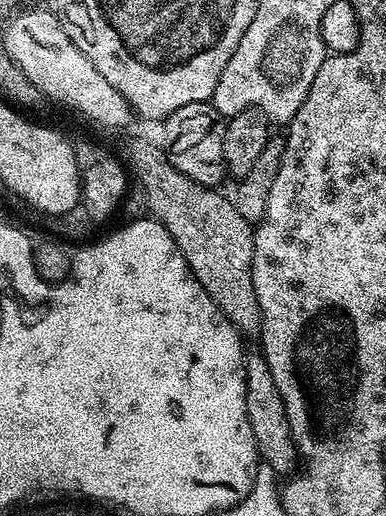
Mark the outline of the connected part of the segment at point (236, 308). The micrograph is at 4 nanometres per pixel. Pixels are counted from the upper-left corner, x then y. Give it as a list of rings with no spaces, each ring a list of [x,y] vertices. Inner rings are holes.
[[[155,143],[132,144],[128,161],[133,182],[146,190],[147,212],[168,229],[196,281],[204,285],[226,320],[243,336],[257,336],[262,329],[262,314],[260,301],[256,301],[256,285],[252,285],[255,228],[236,213],[233,198],[225,199],[221,190],[200,185],[180,173],[168,161],[165,150]]]

